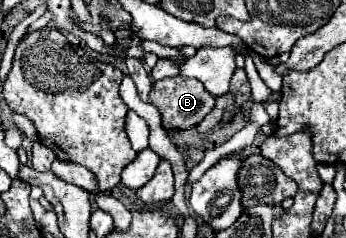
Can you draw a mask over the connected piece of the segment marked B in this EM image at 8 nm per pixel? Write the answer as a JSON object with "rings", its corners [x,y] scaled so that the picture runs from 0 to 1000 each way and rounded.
{"rings":[[[494,319],[442,353],[436,429],[460,454],[471,538],[569,529],[616,454],[621,412],[564,328]]]}

